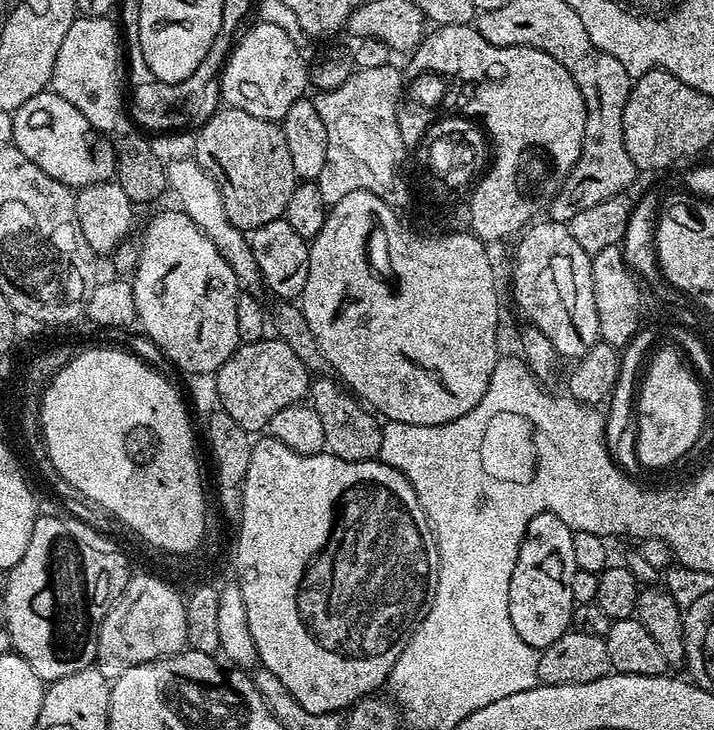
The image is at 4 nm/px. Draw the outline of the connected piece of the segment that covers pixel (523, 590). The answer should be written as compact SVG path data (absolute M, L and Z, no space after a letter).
M543 512L530 522L518 550L518 562L510 578L510 622L514 622L518 638L522 638L522 642L537 650L543 650L558 642L558 638L562 638L562 634L566 634L572 627L574 605L570 582L577 569L572 533L572 528L562 522L562 518L558 518L553 512Z

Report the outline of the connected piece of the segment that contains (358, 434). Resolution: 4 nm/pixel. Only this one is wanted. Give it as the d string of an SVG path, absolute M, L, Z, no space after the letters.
M328 374L313 379L310 384L310 403L314 410L318 410L318 419L326 433L324 447L332 455L350 462L379 457L382 446L381 421L339 379Z

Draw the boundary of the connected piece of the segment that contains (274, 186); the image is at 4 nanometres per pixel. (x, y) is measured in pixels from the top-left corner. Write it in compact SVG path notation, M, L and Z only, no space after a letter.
M220 106L197 132L194 159L219 186L230 222L248 234L266 222L281 219L298 183L283 127L254 118L246 110Z

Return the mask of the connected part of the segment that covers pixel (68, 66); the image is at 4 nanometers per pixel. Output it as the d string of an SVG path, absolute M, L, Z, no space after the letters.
M77 15L75 22L70 26L70 30L66 30L66 38L62 38L62 47L58 50L58 58L54 58L54 70L52 71L51 91L57 92L62 98L66 98L66 102L70 102L70 106L74 106L74 110L78 110L90 122L90 126L101 134L112 134L116 127L120 124L120 115L126 112L126 88L122 83L122 72L120 76L120 64L122 68L122 32L118 27L115 19L108 16L86 16Z

